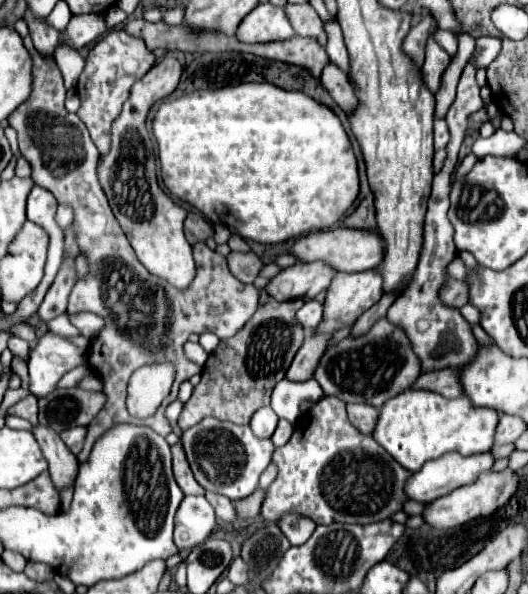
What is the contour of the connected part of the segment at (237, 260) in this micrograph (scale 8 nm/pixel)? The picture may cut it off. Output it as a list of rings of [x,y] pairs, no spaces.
[[[231,253],[227,261],[229,261],[231,273],[241,283],[253,283],[263,269],[263,261],[255,253]]]

